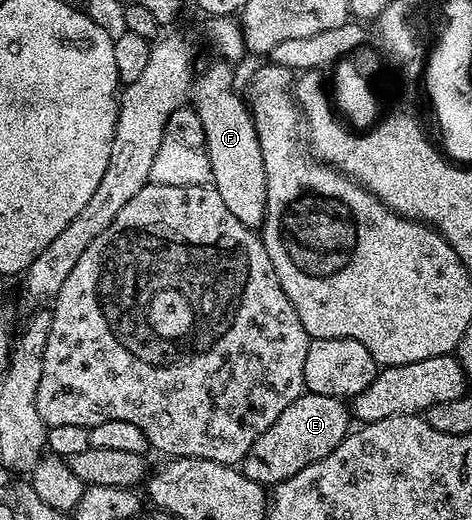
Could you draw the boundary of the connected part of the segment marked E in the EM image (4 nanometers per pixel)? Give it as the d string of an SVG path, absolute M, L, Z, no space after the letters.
M303 393L279 417L275 417L270 427L260 435L259 441L251 445L239 464L239 470L248 479L262 485L276 485L287 481L287 477L295 477L307 465L315 465L315 461L323 461L327 453L335 453L335 449L349 436L351 430L351 411L342 400L335 397L310 395Z

